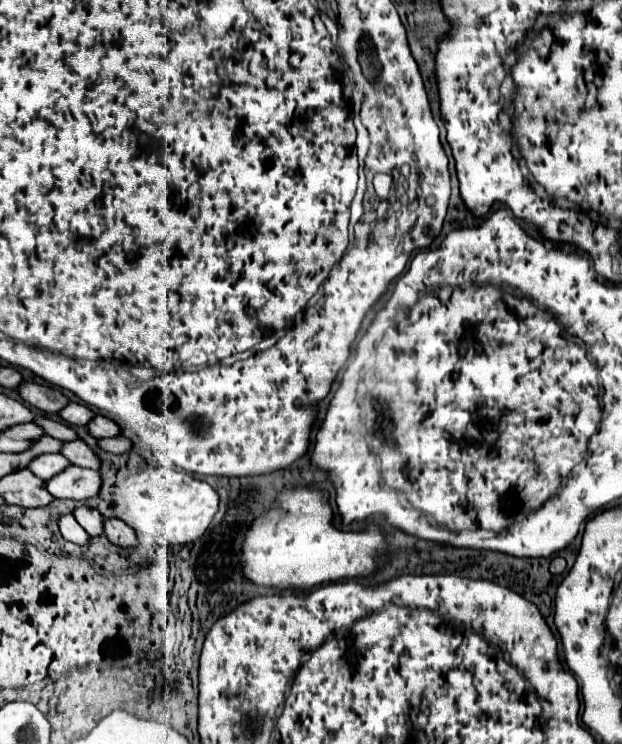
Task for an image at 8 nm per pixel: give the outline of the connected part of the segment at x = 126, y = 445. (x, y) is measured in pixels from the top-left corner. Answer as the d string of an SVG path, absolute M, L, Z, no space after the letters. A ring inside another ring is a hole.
M126 436L104 438L104 440L100 440L100 448L106 452L112 452L112 454L124 454L124 452L130 452L132 440L128 440Z

